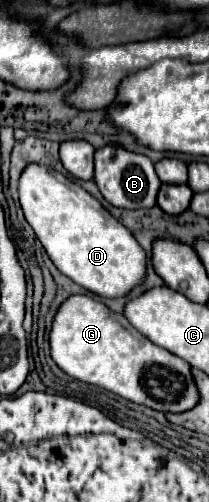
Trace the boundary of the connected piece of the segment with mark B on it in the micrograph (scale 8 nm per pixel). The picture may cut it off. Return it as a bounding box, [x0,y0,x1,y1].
[94,146,160,208]

